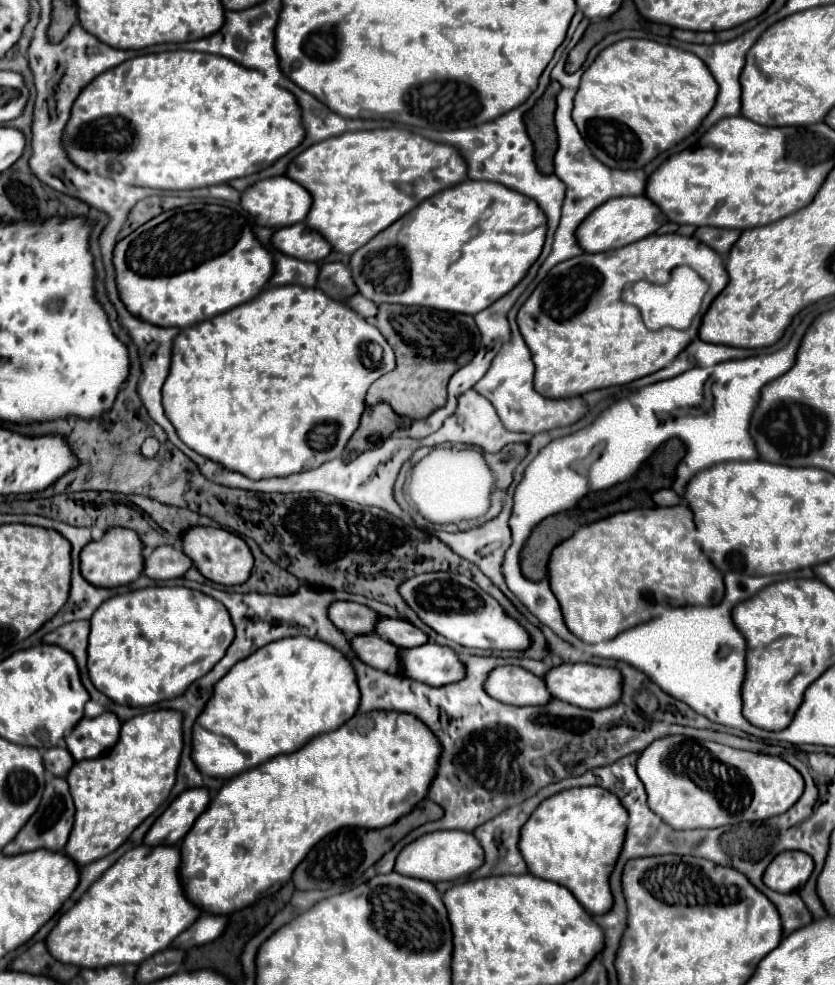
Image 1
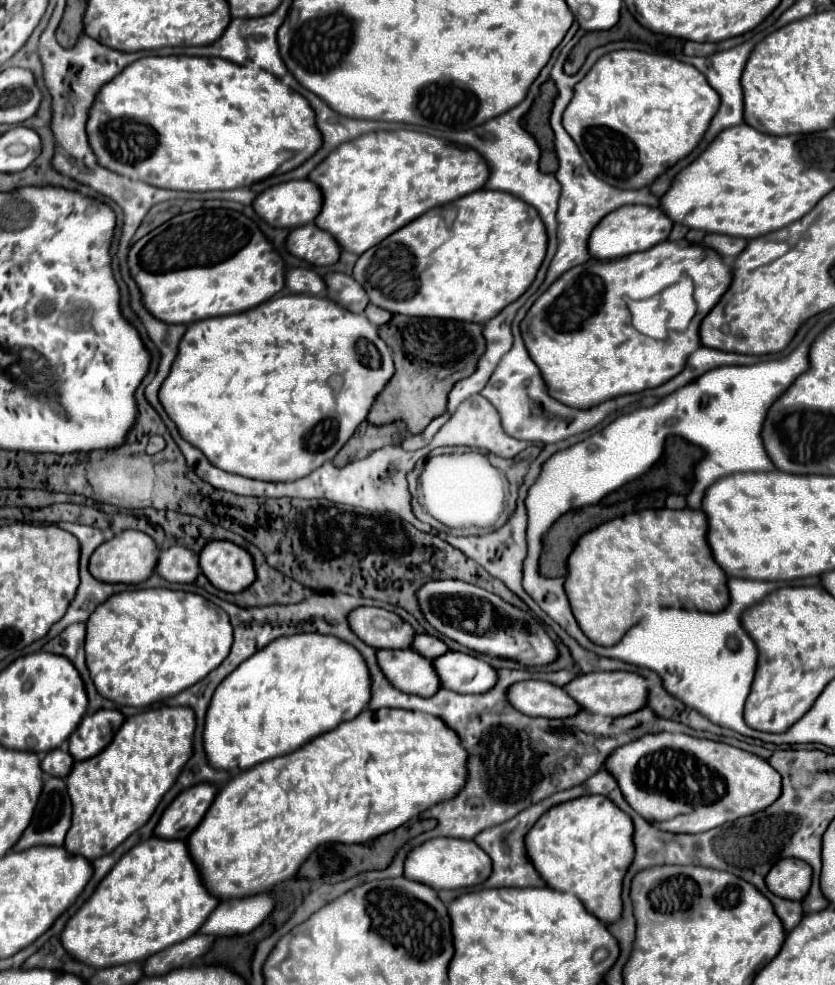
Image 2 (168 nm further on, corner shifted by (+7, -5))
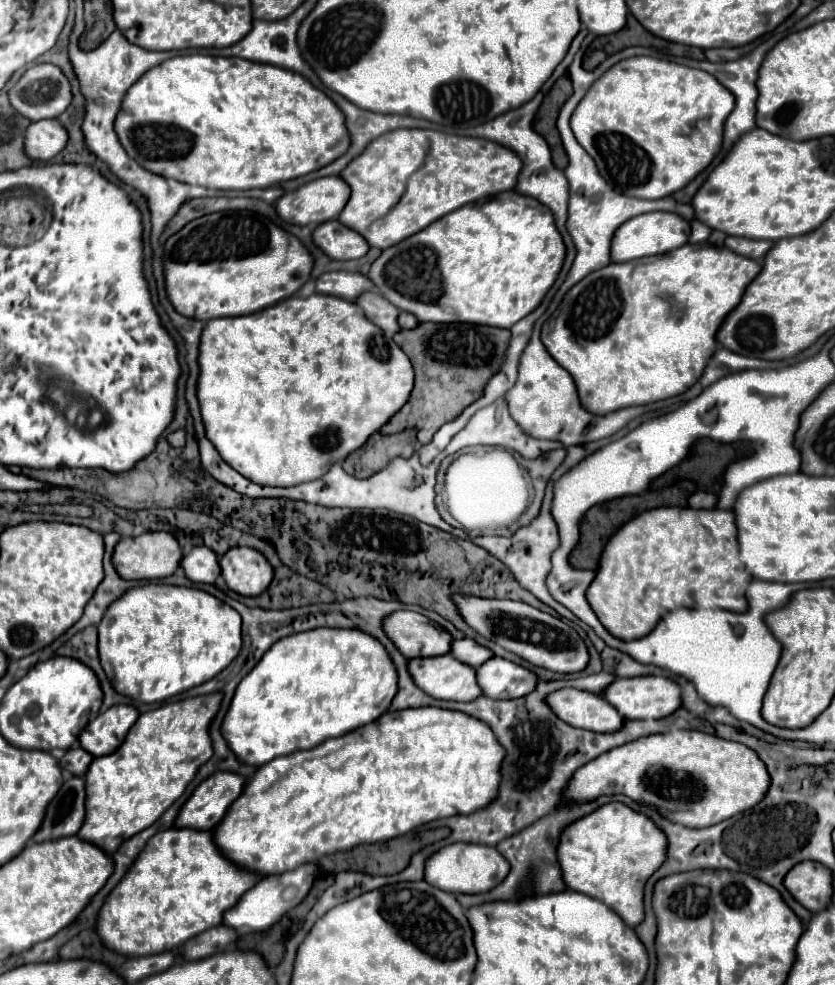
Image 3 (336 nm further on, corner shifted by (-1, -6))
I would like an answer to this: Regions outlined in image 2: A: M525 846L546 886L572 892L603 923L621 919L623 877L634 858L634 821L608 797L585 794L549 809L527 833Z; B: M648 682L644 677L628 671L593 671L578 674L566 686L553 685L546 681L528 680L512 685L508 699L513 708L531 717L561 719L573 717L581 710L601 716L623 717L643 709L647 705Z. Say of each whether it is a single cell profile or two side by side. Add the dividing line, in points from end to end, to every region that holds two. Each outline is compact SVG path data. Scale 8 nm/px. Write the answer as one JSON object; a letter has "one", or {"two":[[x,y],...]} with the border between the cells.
{"A":"one","B":{"two":[[563,686],[562,688],[582,709]]}}

